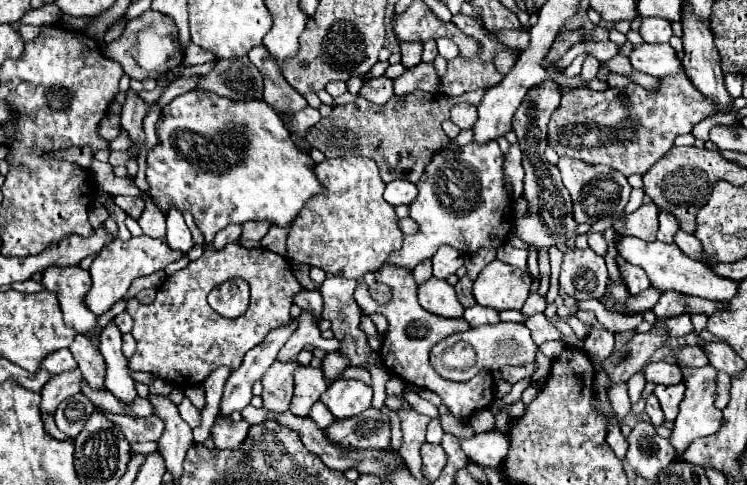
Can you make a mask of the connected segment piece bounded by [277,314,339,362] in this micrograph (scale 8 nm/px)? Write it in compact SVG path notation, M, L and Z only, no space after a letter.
M303 314L301 316L301 322L299 322L299 328L295 330L295 334L287 340L287 344L279 350L279 356L277 360L279 362L287 362L287 360L293 360L307 344L315 346L315 348L321 348L325 352L333 352L339 348L339 342L335 340L325 340L317 328L317 321L312 314Z

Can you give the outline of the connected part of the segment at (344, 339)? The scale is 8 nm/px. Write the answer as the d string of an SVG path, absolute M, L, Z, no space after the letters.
M327 278L321 286L321 296L325 300L325 310L323 310L323 318L331 322L331 330L335 332L335 338L341 342L339 352L343 352L353 366L361 366L363 362L379 362L379 356L369 348L365 334L359 330L359 320L361 320L361 308L357 306L353 292L355 292L357 280L347 280L347 278Z

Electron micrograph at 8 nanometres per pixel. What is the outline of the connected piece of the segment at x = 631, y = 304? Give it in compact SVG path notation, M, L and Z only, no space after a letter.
M647 288L639 296L629 296L627 302L625 302L625 312L627 314L643 314L643 312L647 312L647 310L651 310L655 306L659 296L661 294L655 288Z

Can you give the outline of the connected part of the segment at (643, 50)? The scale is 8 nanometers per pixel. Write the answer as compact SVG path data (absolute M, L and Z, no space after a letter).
M635 44L629 60L635 70L657 78L677 74L681 70L681 60L675 56L675 50L669 44Z

